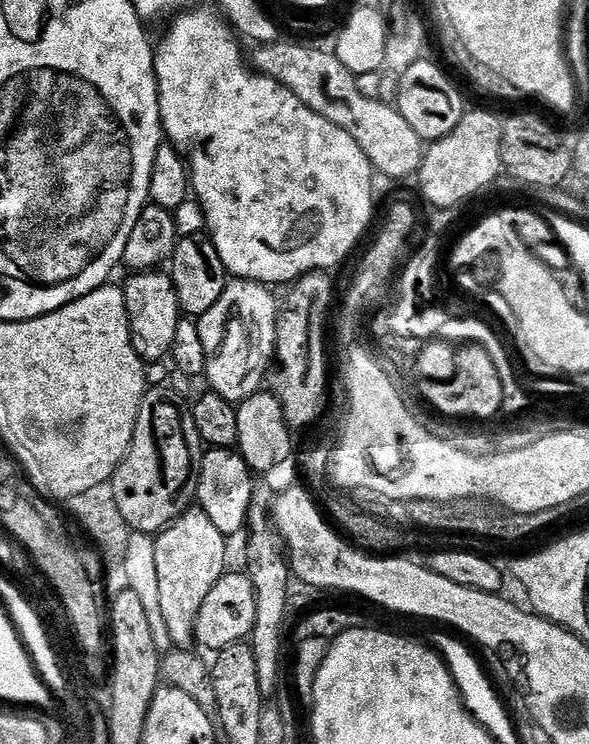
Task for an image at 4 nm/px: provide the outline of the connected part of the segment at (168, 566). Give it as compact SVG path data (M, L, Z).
M189 506L155 541L154 563L158 566L158 591L166 630L170 630L177 649L191 649L196 639L198 610L202 610L206 594L225 574L229 541L199 506Z

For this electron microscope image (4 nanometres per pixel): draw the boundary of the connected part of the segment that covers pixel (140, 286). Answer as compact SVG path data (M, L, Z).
M137 271L129 275L129 280L122 284L126 298L126 314L132 331L134 350L145 362L160 360L171 353L174 346L174 334L182 319L176 287L172 284L171 275L163 271Z

